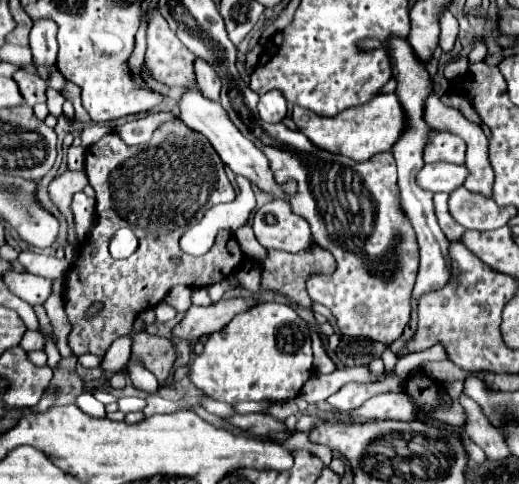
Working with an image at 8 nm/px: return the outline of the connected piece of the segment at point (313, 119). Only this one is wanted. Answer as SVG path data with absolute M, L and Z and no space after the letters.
M393 93L377 95L369 103L365 103L365 107L349 107L335 117L321 117L305 107L295 107L291 117L297 125L297 131L301 131L315 147L321 147L323 151L333 151L337 155L345 155L353 161L365 161L381 151L389 151L401 135L405 123L403 109Z

